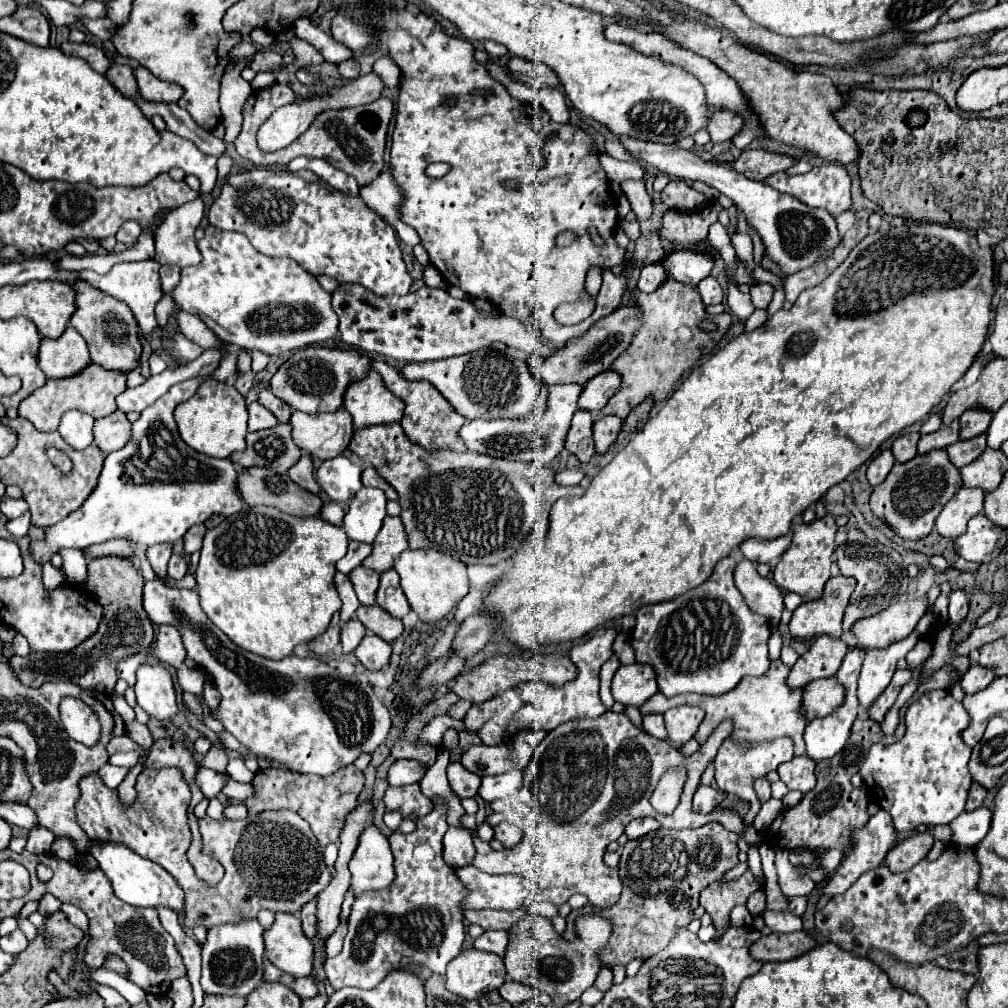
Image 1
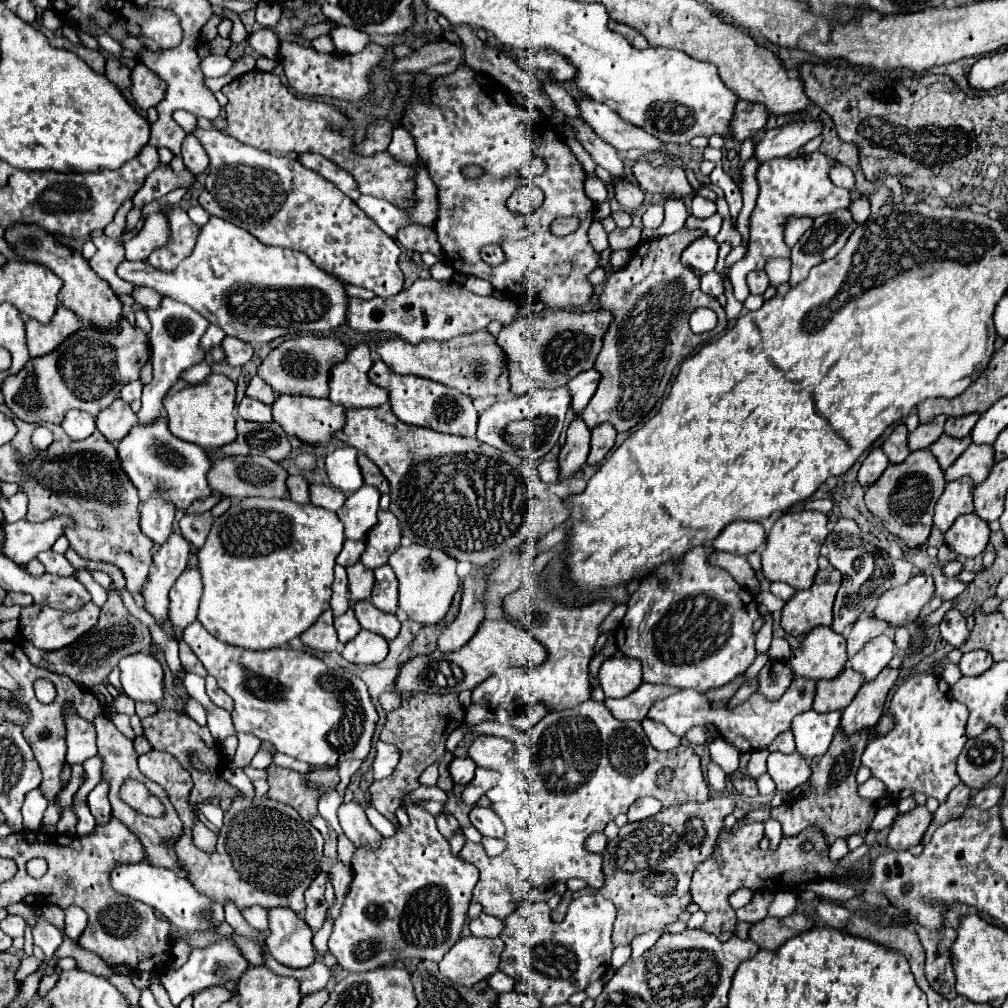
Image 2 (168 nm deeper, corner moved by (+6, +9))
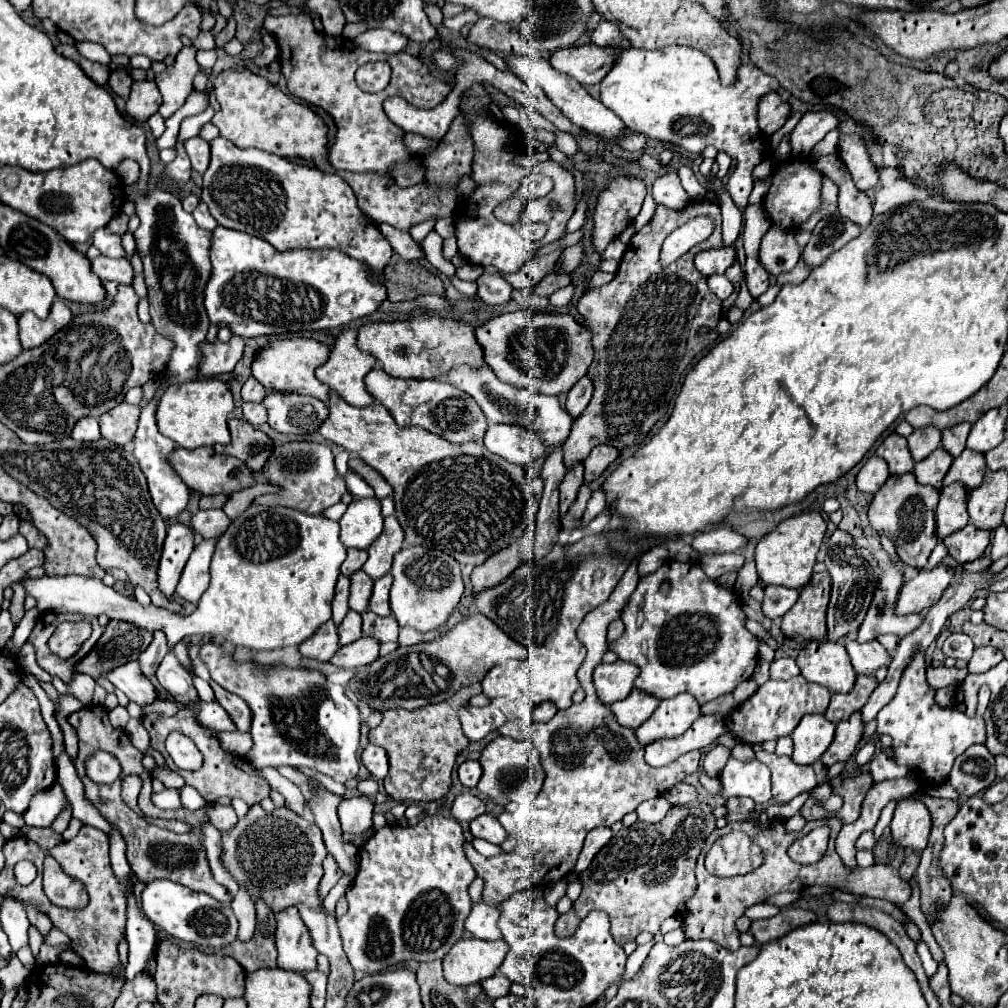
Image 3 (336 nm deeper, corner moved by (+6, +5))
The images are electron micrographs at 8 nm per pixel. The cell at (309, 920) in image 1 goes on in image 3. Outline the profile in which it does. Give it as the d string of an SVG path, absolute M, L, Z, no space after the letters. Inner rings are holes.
M327 854L325 862L323 862L323 868L325 868L325 876L323 876L321 884L319 884L319 896L321 898L325 898L329 894L329 890L337 884L337 880L343 876L343 872L339 870L339 866L337 866L337 862L335 862L335 858L331 854Z

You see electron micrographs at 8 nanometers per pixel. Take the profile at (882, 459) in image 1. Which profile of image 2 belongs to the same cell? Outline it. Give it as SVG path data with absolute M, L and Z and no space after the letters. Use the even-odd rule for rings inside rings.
M873 448L867 458L863 460L861 468L859 468L859 474L857 474L857 480L863 488L871 486L871 482L875 482L883 470L889 466L889 458L885 456L885 452L881 448Z

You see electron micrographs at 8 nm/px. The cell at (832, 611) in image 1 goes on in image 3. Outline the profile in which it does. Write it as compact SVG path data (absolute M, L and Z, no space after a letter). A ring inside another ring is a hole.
M827 572L813 574L811 580L803 586L795 608L783 616L781 630L787 638L795 642L811 642L825 640L825 610L829 604L831 578Z

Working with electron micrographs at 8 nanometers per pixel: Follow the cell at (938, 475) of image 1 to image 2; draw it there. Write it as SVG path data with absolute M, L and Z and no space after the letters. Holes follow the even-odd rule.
M929 448L911 452L901 464L889 464L887 470L865 492L869 512L883 522L883 526L899 536L909 546L921 546L929 538L933 526L933 508L945 490L945 474L931 456Z

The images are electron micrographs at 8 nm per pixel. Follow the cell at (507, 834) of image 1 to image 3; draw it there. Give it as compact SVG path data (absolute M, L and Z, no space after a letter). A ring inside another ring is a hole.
M483 814L479 818L475 818L471 824L471 834L475 838L481 838L481 840L487 840L491 844L503 844L505 838L507 838L507 832L505 828L499 824L499 820L491 814Z

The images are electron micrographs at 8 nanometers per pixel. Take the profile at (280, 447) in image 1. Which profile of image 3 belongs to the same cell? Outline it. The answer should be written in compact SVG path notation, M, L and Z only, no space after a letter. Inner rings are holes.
M229 420L229 432L231 432L231 444L215 444L215 452L235 456L247 464L251 472L259 472L271 454L273 440L261 432L259 428L251 426L245 420Z

